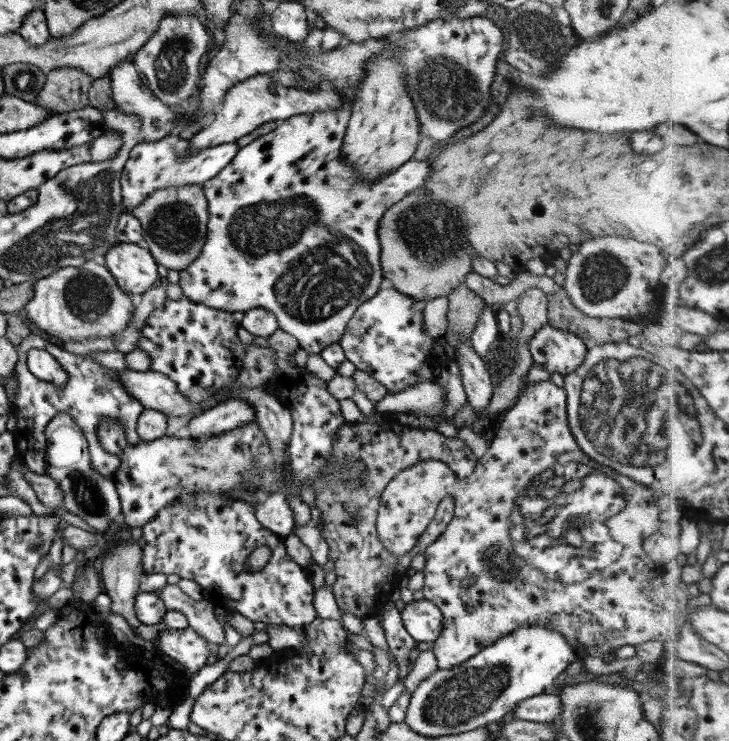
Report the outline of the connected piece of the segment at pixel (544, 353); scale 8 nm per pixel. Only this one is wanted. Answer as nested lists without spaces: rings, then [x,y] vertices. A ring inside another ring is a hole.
[[[549,324],[534,333],[528,342],[533,362],[563,377],[575,371],[585,359],[587,348],[584,341],[575,334],[558,330]]]

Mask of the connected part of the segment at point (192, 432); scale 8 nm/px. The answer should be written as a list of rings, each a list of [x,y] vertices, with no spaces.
[[[232,398],[222,401],[212,409],[208,409],[190,420],[185,431],[190,438],[208,438],[218,436],[238,428],[240,424],[248,424],[255,420],[255,410],[250,401]]]

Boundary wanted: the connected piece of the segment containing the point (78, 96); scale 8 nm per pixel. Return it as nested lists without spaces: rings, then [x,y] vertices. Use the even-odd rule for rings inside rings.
[[[72,67],[56,68],[45,73],[47,81],[38,93],[35,102],[44,107],[49,116],[91,106],[88,101],[88,90],[93,78]]]

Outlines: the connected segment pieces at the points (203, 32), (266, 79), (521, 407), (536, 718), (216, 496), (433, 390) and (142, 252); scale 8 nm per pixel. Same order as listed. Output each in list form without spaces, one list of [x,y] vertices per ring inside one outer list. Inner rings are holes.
[[[170,15],[163,17],[158,28],[140,51],[135,53],[133,63],[144,76],[149,89],[165,106],[174,107],[184,101],[196,90],[198,74],[202,72],[210,42],[207,26],[196,15]]]
[[[268,73],[257,74],[246,80],[237,82],[225,94],[221,109],[215,112],[206,126],[197,132],[190,140],[191,148],[210,148],[212,145],[236,142],[239,138],[250,134],[259,125],[270,121],[286,121],[298,114],[312,114],[331,108],[338,108],[343,104],[341,97],[330,88],[321,87],[320,90],[307,91],[296,87],[286,87],[274,83]]]
[[[536,382],[525,386],[518,401],[503,417],[504,420],[502,420],[500,428],[498,428],[498,431],[491,439],[485,454],[477,459],[477,465],[470,476],[459,479],[444,461],[430,459],[417,462],[414,466],[400,471],[382,491],[377,514],[376,532],[378,532],[380,542],[396,556],[407,553],[417,543],[419,536],[428,528],[428,524],[434,518],[439,502],[445,495],[455,498],[455,515],[453,519],[449,522],[446,530],[423,552],[426,562],[423,568],[423,573],[425,574],[424,585],[421,589],[424,593],[424,598],[435,604],[443,614],[443,627],[440,636],[431,642],[430,648],[435,654],[437,668],[446,670],[455,667],[457,664],[462,664],[472,658],[477,652],[496,642],[499,638],[519,628],[534,626],[535,624],[548,625],[548,627],[555,628],[558,632],[561,632],[561,635],[565,636],[567,643],[571,644],[572,648],[575,648],[577,658],[581,661],[586,656],[597,656],[597,652],[610,652],[621,646],[626,646],[626,644],[635,647],[649,640],[658,640],[663,643],[671,638],[678,640],[683,631],[685,612],[679,612],[673,608],[665,611],[662,603],[656,604],[650,580],[658,580],[660,576],[664,580],[664,575],[666,575],[666,580],[682,581],[683,565],[663,567],[657,562],[650,560],[648,556],[621,556],[624,547],[613,540],[609,534],[609,528],[605,524],[607,518],[615,516],[622,509],[625,509],[627,501],[623,494],[628,492],[630,488],[632,488],[632,498],[636,500],[636,506],[642,506],[642,516],[648,514],[648,508],[654,508],[654,512],[658,512],[649,522],[642,522],[644,526],[648,526],[646,536],[650,536],[660,530],[661,519],[657,516],[666,512],[676,502],[672,502],[659,494],[658,498],[652,498],[652,492],[648,488],[644,488],[642,484],[638,484],[635,480],[630,480],[630,478],[617,473],[617,470],[612,469],[610,466],[592,461],[578,446],[570,430],[569,422],[567,421],[566,392],[564,388],[559,388],[553,382]]]
[[[542,693],[517,704],[514,708],[516,718],[540,723],[552,723],[558,720],[563,711],[559,694]]]
[[[236,487],[230,492],[196,491],[195,503],[188,504],[190,496],[190,493],[177,496],[142,526],[139,545],[142,549],[142,568],[145,574],[178,574],[180,578],[194,580],[201,586],[204,599],[230,612],[240,613],[252,622],[299,628],[318,617],[312,605],[315,590],[306,568],[288,556],[284,546],[285,539],[264,528],[256,518],[254,500],[260,498],[258,492],[236,490]],[[258,546],[268,546],[272,550],[272,556],[260,571],[248,571],[245,566],[246,559]]]
[[[432,381],[406,388],[396,394],[386,394],[382,400],[375,402],[379,413],[405,413],[414,411],[421,415],[439,415],[446,402],[446,391]]]
[[[119,242],[108,250],[103,265],[116,280],[116,286],[137,298],[161,279],[156,260],[145,245]]]

